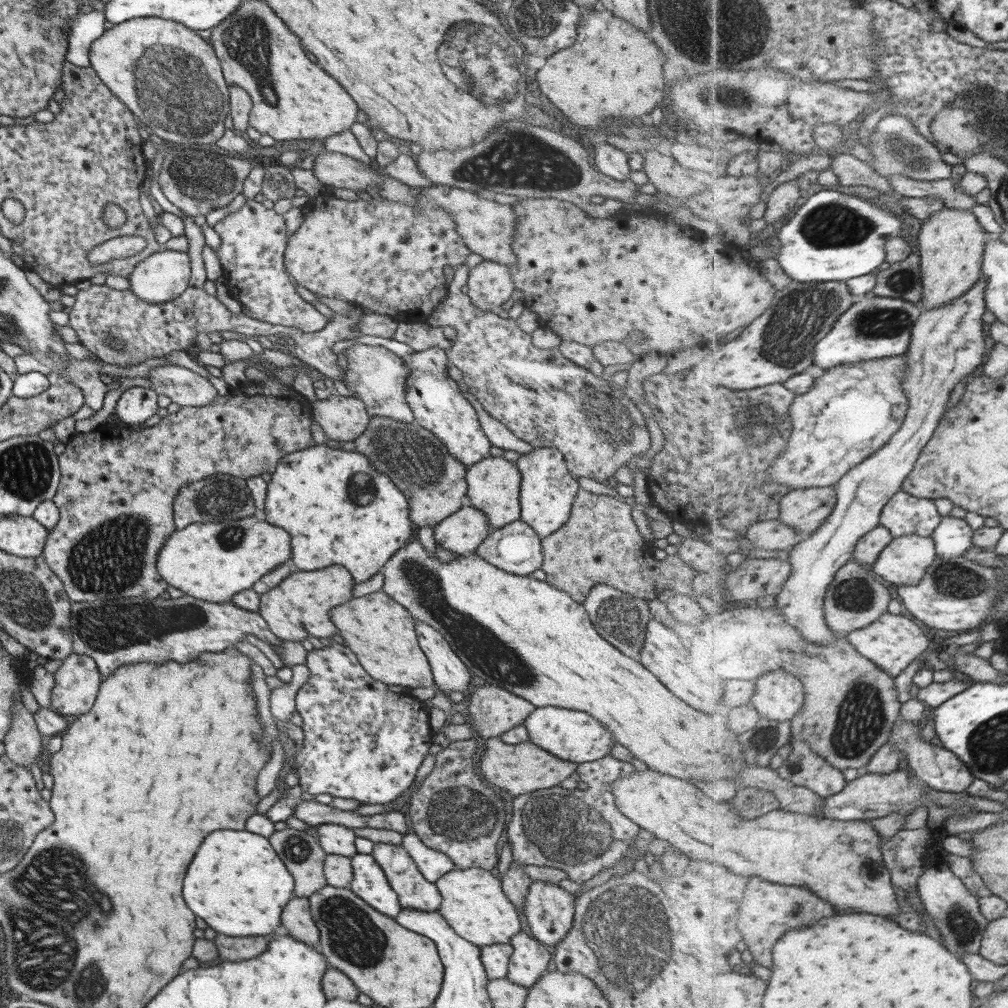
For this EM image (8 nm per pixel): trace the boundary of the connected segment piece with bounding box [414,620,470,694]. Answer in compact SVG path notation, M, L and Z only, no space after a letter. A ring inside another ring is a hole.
M415 620L414 632L418 648L430 666L432 680L441 692L467 692L470 672L441 634L419 620Z

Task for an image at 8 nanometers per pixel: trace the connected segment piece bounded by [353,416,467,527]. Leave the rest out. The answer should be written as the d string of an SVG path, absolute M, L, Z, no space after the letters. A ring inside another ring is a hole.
M373 416L353 444L355 452L366 456L377 472L385 474L403 492L409 504L409 518L416 526L437 524L467 504L466 467L431 432L416 423Z

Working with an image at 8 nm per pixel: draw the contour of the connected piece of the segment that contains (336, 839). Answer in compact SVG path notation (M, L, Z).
M319 824L316 826L319 847L327 855L351 858L356 854L354 831L338 824Z

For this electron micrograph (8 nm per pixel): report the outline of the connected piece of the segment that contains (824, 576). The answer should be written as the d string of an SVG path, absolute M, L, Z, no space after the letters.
M983 276L965 296L957 298L949 306L925 310L913 327L911 345L906 352L907 371L902 379L905 394L909 396L909 411L901 430L893 435L887 445L868 460L853 467L835 485L838 501L833 514L817 531L802 540L789 552L792 574L783 591L777 596L777 608L792 626L813 645L833 645L838 642L837 633L827 624L825 598L841 568L854 560L857 542L868 532L880 526L885 506L902 490L909 474L932 439L944 418L947 404L955 386L983 362L985 336L983 314L988 310L986 300L988 279Z

